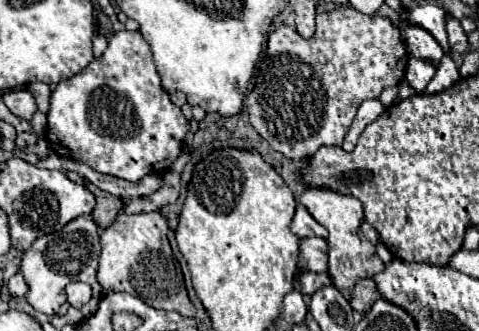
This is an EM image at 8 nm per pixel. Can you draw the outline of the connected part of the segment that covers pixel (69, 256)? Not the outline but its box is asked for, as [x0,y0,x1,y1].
[21,217,99,315]

